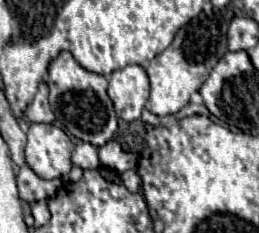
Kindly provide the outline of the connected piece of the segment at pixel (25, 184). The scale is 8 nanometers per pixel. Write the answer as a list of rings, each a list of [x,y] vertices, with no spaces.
[[[23,166],[19,170],[19,174],[17,174],[19,196],[21,196],[21,200],[25,200],[29,204],[45,200],[45,198],[53,198],[61,184],[63,182],[59,178],[57,180],[43,180],[43,178],[39,178],[29,166]]]

